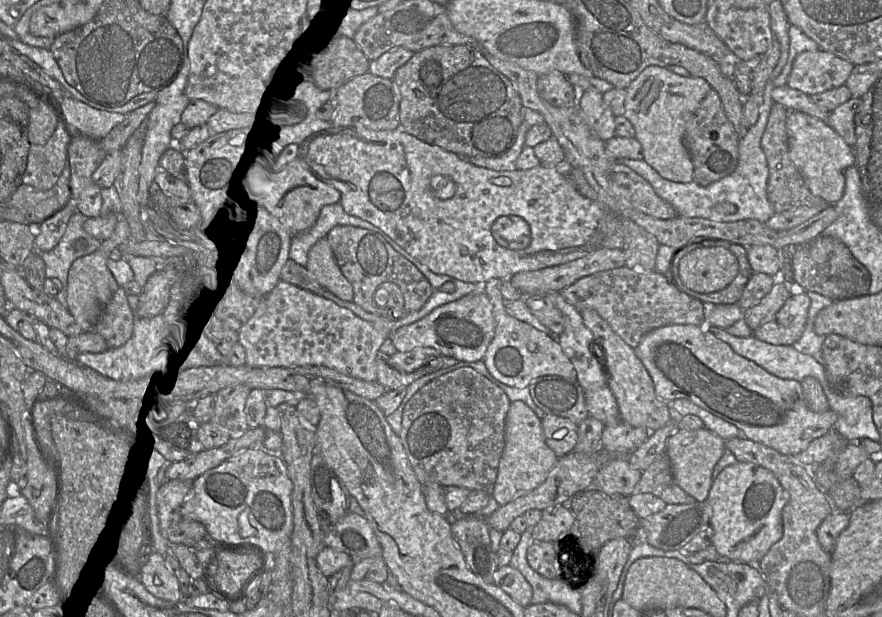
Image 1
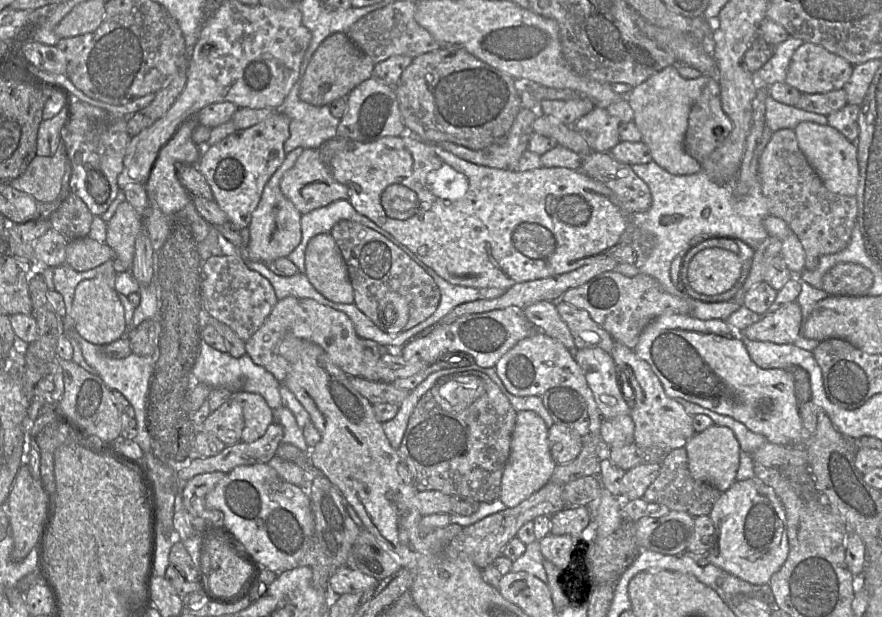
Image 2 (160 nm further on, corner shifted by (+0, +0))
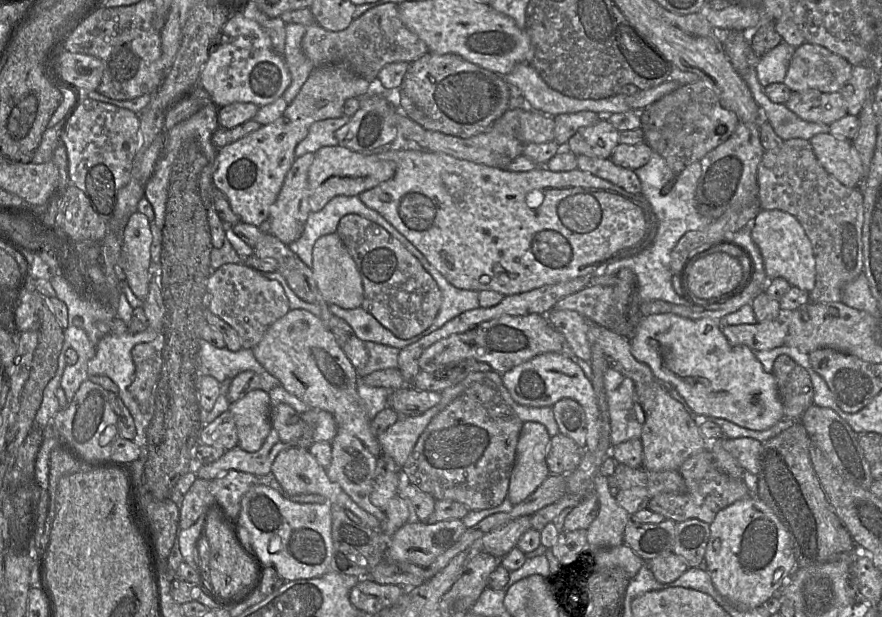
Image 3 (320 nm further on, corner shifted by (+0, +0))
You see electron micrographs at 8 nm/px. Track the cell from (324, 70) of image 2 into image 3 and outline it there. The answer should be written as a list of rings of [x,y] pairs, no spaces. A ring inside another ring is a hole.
[[[345,65],[316,67],[278,119],[220,148],[213,173],[214,186],[225,195],[240,221],[258,227],[267,221],[270,208],[296,159],[295,148],[307,136],[310,126],[317,121],[343,116],[347,99],[362,98],[372,90],[373,82],[358,76]]]

